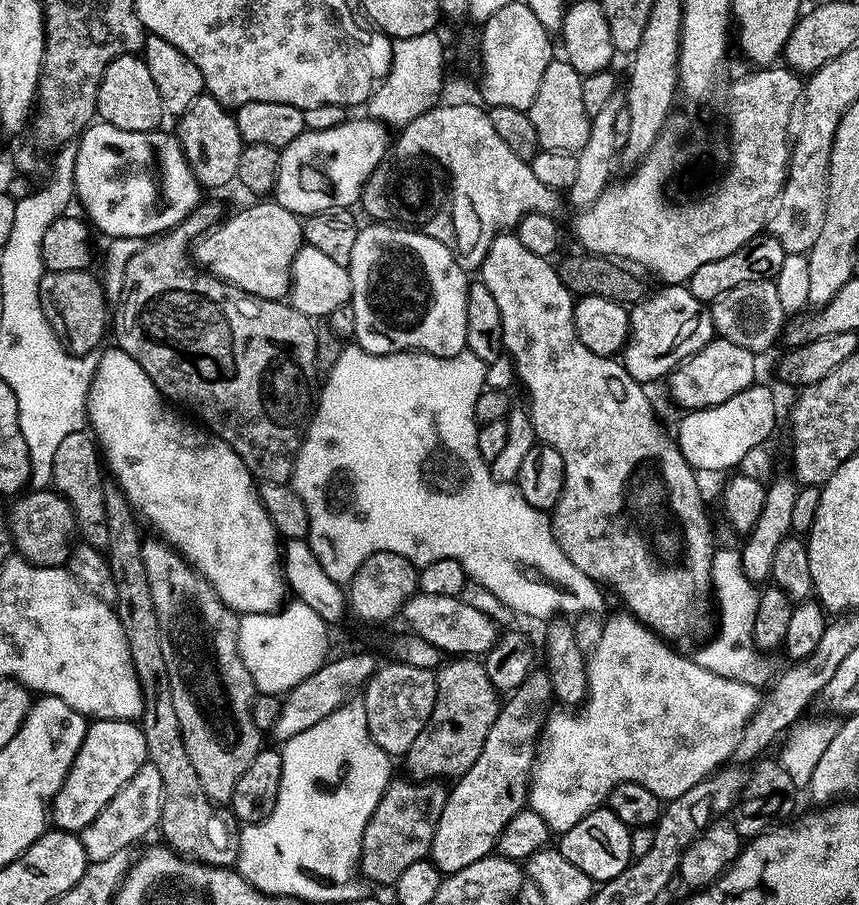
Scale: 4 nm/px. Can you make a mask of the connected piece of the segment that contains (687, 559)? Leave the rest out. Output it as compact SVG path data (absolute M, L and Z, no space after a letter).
M511 231L501 232L492 239L490 250L486 250L486 258L478 269L478 280L486 286L486 290L490 290L490 295L494 298L494 303L498 306L498 314L502 314L502 338L504 339L504 352L512 360L515 368L515 379L521 384L524 383L524 388L528 391L528 401L526 407L528 409L528 417L534 426L534 434L539 443L550 446L554 450L558 450L558 454L562 454L562 466L564 467L564 485L562 486L562 494L558 498L555 508L551 509L550 519L552 522L552 531L556 534L556 540L562 546L562 550L566 554L566 558L570 558L570 562L574 562L574 566L578 566L578 570L582 570L582 574L586 574L589 578L596 581L597 584L603 586L605 589L613 588L622 599L628 603L627 611L635 616L637 620L642 621L653 632L659 634L661 637L669 638L673 636L674 639L680 640L683 636L688 636L693 632L696 636L704 636L708 638L714 632L714 604L710 599L712 592L712 557L714 553L714 543L712 544L712 520L708 517L708 508L704 505L704 496L700 493L700 484L697 473L688 465L686 458L682 458L680 447L676 445L675 439L671 435L664 433L662 425L656 421L656 416L652 413L652 404L648 401L645 385L638 383L634 378L628 376L628 372L624 369L623 363L619 359L611 356L599 356L594 354L594 350L586 350L586 346L582 346L582 342L578 338L578 334L574 330L574 322L572 321L572 305L574 303L574 295L562 282L557 272L557 265L551 259L539 256L538 254L530 254L530 250L526 250L526 246L522 246L522 242L518 242L518 238Z

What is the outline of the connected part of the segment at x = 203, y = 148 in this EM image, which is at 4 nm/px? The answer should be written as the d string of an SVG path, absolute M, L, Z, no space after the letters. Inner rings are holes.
M205 94L199 96L190 106L190 110L179 117L178 124L178 139L184 157L201 189L224 188L228 183L233 183L236 180L238 158L242 158L245 146L243 138L238 134L235 115L222 107L213 96Z

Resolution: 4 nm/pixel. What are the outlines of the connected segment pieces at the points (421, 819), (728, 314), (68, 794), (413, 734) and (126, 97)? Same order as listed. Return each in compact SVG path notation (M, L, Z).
M396 778L389 783L388 788L382 794L382 798L374 810L374 814L370 818L370 822L366 822L366 830L362 834L358 867L360 875L373 885L395 885L398 874L402 874L402 870L406 870L406 866L410 866L410 862L425 859L431 853L432 839L436 829L434 817L442 814L442 806L448 797L448 788L440 780L403 779L399 780L399 778Z
M751 280L726 290L717 300L711 301L712 331L719 339L734 342L757 354L763 354L775 340L781 339L786 323L786 313L778 298L775 280Z
M92 720L86 734L82 738L82 746L78 746L78 754L52 800L50 820L61 832L79 833L102 810L106 810L106 802L138 774L142 765L148 763L146 754L146 738L142 734L139 723L131 720Z
M400 661L379 665L362 690L367 728L380 749L393 758L407 755L410 746L429 721L437 698L437 680L433 669L410 666Z
M143 55L119 56L110 62L110 66L106 66L98 86L96 116L103 123L118 126L118 130L131 132L155 132L163 125L160 123L166 120L166 113L162 98L158 98L154 78L150 70L146 70Z

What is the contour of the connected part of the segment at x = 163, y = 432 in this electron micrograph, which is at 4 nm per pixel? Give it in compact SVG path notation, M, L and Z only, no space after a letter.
M115 346L108 347L105 347L99 353L96 362L96 372L92 376L92 385L88 391L88 415L86 420L90 425L91 435L94 437L102 453L103 463L106 465L110 476L110 471L112 471L111 479L126 494L126 498L130 501L133 508L136 509L137 513L145 521L148 519L161 532L157 533L171 547L175 548L197 572L202 573L212 583L214 590L218 594L218 598L224 605L231 608L237 614L247 614L249 612L262 614L263 612L277 611L286 600L286 597L284 597L284 592L286 596L286 579L282 563L282 537L277 532L270 514L266 512L266 506L260 501L260 490L257 481L252 475L252 471L246 466L246 462L242 462L240 455L225 440L216 438L213 439L213 444L204 444L205 429L203 427L200 427L201 429L195 428L190 421L183 420L175 412L177 409L170 406L166 397L154 386L154 382L150 382L146 370L142 370L142 366L138 366L138 362L134 362L134 358L130 358L130 354L126 354L121 348Z

